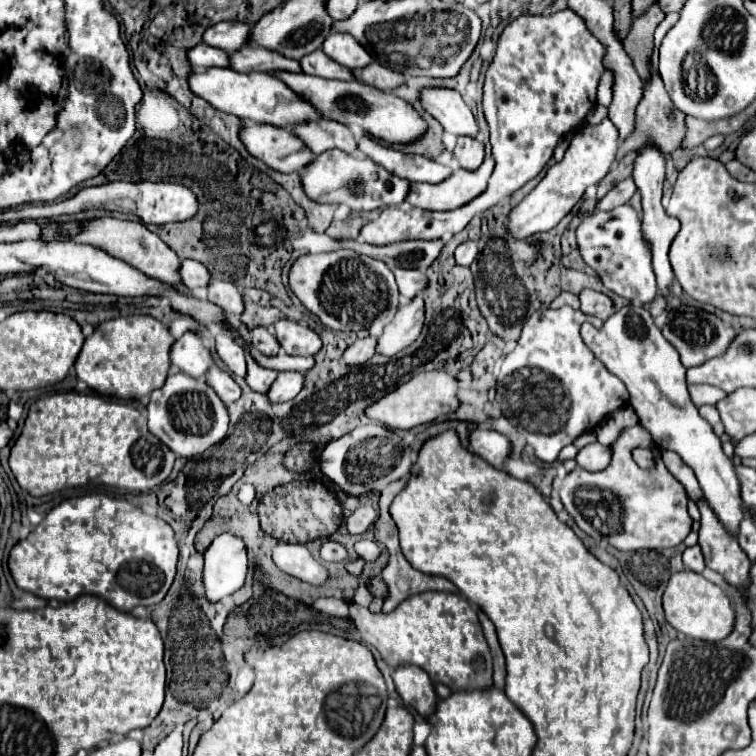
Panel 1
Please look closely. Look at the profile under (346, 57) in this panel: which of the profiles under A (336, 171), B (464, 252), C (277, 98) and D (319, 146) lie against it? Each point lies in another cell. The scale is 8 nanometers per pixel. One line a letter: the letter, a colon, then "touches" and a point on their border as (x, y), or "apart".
A: apart
B: apart
C: apart
D: apart

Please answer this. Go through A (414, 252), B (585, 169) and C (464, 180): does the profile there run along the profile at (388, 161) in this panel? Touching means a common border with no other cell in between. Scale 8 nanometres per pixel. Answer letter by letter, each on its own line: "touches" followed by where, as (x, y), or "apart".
A: apart
B: apart
C: touches (437, 182)

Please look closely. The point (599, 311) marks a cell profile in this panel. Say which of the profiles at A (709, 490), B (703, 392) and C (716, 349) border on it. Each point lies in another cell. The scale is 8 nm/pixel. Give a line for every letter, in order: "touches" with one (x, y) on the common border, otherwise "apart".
A: touches (610, 315)
B: apart
C: apart

